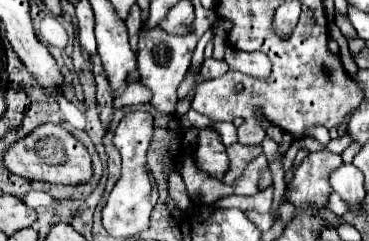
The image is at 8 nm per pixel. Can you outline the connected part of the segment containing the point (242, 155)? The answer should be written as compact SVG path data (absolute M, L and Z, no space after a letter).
M237 142L237 144L229 146L227 152L229 152L229 170L227 170L225 178L223 178L223 182L233 182L233 180L237 180L243 174L247 164L255 156L261 154L261 146L259 144L257 146L243 146L243 144Z

